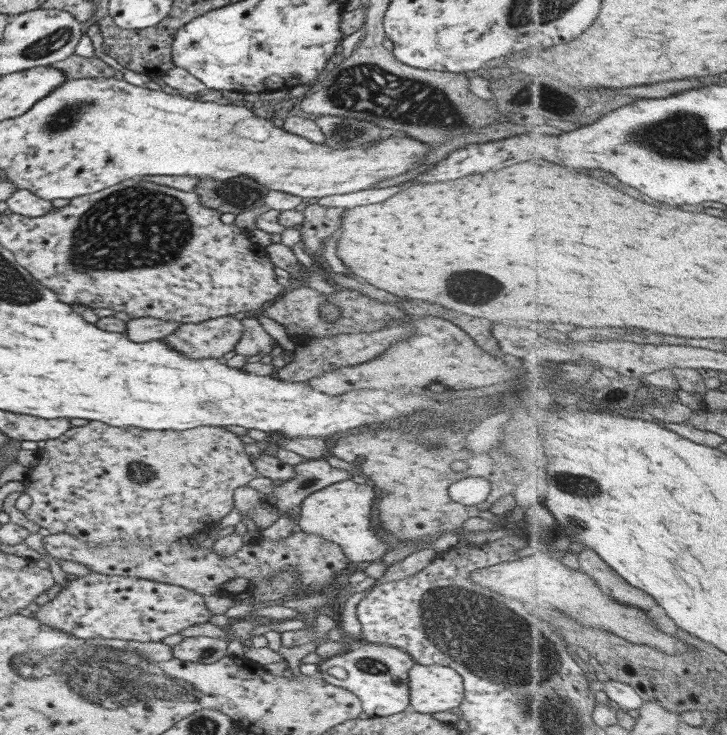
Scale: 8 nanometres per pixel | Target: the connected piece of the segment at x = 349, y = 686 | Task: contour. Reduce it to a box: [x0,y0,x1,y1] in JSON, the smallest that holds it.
[318,640,414,717]

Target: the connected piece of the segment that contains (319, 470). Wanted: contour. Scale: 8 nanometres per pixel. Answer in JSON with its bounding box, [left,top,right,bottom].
[246,458,352,518]

